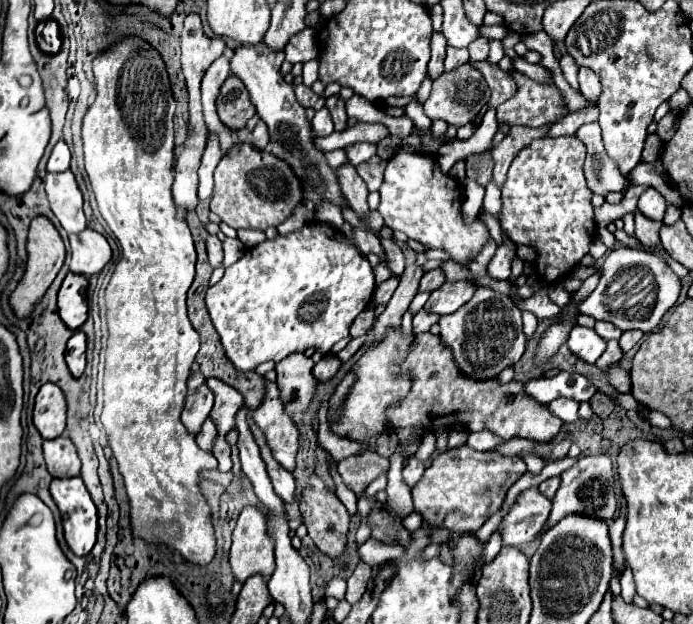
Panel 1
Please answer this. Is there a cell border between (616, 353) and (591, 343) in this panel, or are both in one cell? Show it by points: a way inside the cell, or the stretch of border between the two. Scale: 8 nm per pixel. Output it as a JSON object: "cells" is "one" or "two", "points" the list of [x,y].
{"cells":"two","points":[[595,364],[595,361],[597,361],[597,359],[599,359],[599,357],[601,357],[601,355],[605,352],[608,342]]}

